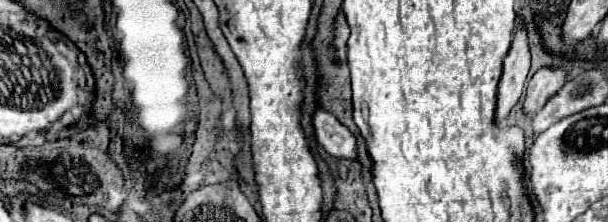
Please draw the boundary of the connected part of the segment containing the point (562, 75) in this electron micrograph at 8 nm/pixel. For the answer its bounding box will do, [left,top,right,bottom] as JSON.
[524,67,568,113]

